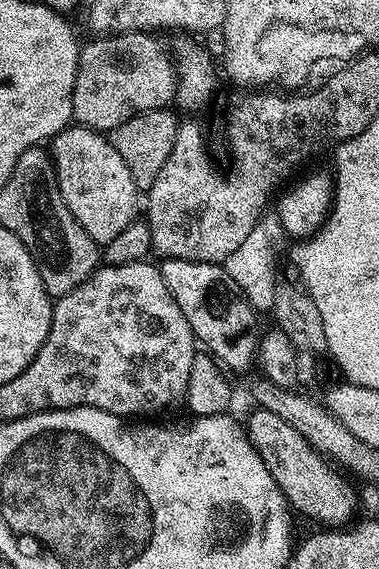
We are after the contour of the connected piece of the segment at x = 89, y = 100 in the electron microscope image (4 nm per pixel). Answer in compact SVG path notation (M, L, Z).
M150 32L132 34L111 34L98 36L81 47L78 52L78 71L76 84L72 92L73 121L79 126L87 126L90 130L112 132L124 120L149 110L166 108L176 98L176 66L168 55L162 51L155 35Z

